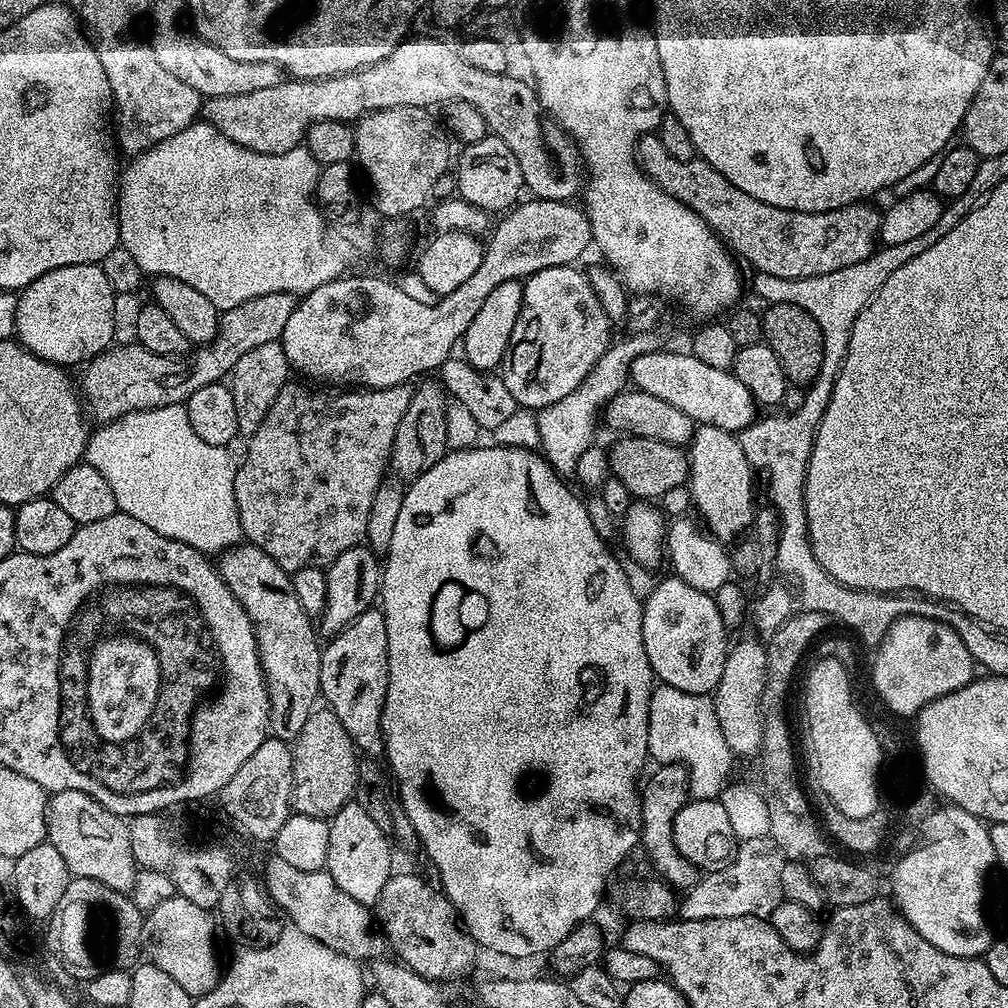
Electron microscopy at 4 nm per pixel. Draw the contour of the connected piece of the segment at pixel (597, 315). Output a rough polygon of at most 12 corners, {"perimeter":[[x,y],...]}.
{"perimeter":[[571,264],[523,281],[502,365],[521,409],[578,390],[614,324]]}

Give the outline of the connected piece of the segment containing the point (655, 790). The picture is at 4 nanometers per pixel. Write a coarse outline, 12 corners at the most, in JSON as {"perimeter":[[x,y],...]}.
{"perimeter":[[662,764],[639,789],[642,848],[665,881],[698,869],[676,849],[688,770]]}

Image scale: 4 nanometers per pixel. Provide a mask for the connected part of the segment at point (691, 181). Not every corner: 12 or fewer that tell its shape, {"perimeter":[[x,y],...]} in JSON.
{"perimeter":[[656,134],[636,163],[756,272],[791,280],[877,251],[871,203],[791,212]]}

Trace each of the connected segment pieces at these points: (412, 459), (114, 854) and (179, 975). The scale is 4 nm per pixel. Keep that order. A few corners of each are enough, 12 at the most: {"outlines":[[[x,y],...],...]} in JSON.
{"outlines":[[[439,379],[412,388],[391,471],[405,482],[450,449],[450,396]],[[82,790],[48,797],[47,843],[73,877],[131,893],[125,817]],[[176,895],[144,921],[146,952],[192,997],[213,992],[213,913]]]}

